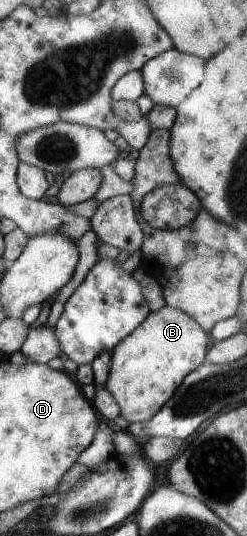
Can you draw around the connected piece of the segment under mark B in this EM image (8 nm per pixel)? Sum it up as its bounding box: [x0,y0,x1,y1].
[108,305,211,422]

